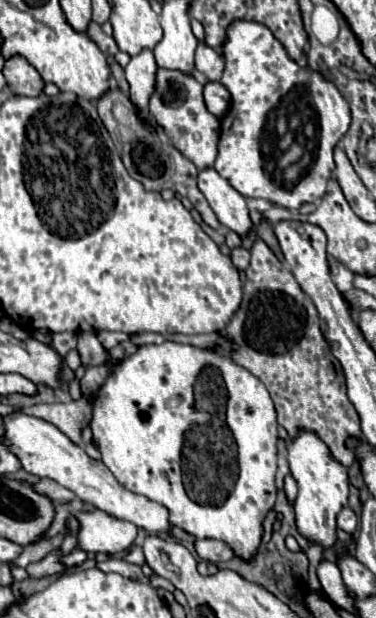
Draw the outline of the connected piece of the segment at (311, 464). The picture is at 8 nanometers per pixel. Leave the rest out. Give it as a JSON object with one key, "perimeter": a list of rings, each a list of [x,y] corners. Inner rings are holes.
{"perimeter":[[[298,431],[288,443],[288,463],[298,483],[298,497],[294,503],[298,531],[322,547],[332,547],[336,541],[336,515],[348,503],[348,469],[332,457],[328,445],[314,431]]]}

